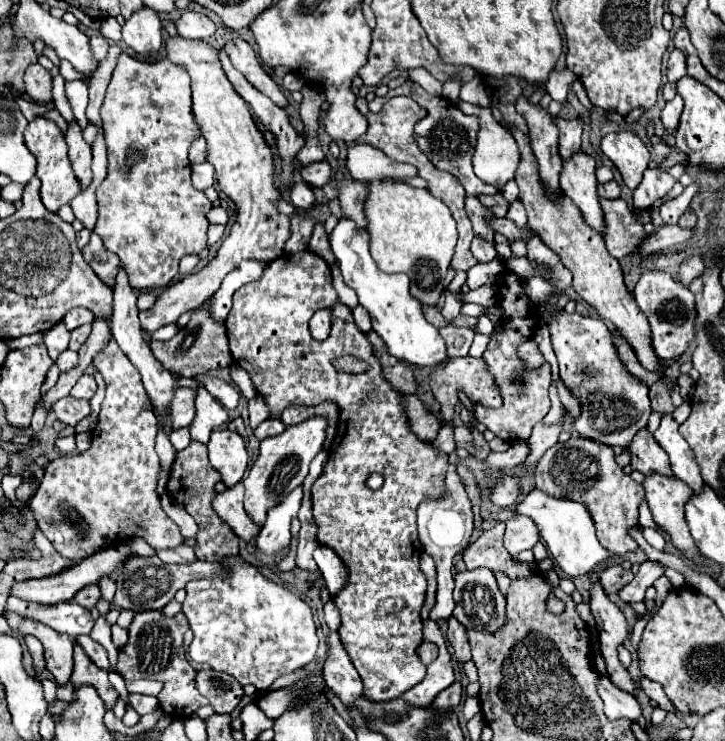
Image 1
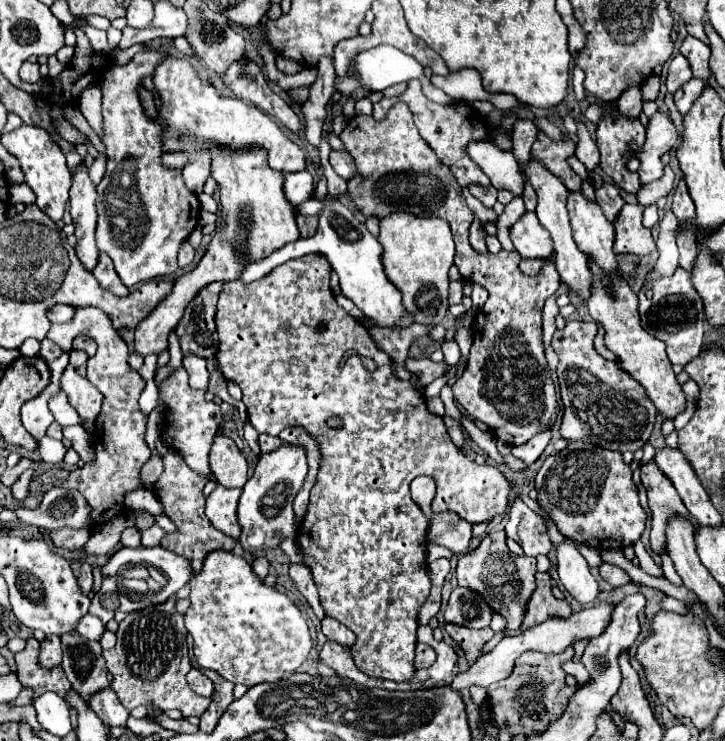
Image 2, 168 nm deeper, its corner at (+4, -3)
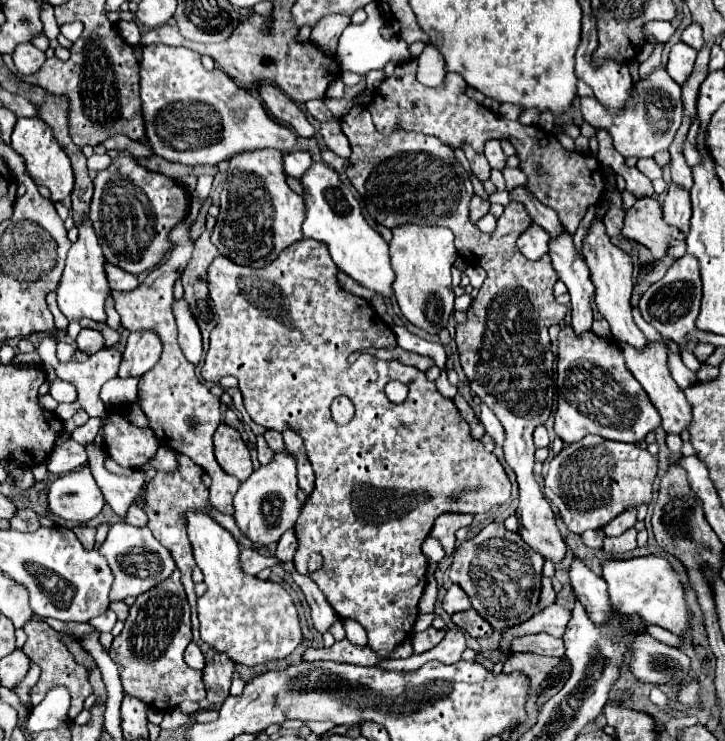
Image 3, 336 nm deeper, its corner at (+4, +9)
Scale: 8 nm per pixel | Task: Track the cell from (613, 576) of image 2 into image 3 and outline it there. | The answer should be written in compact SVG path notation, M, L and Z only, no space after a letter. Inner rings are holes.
M629 528L629 530L625 530L625 534L621 534L621 536L617 536L617 538L605 538L603 550L605 550L609 556L619 556L619 554L631 552L631 550L637 548L635 536L637 536L637 530L635 530L635 528Z

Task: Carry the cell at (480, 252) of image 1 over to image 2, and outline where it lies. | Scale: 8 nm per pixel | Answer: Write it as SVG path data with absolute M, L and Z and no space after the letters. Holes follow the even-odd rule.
M475 218L473 224L471 224L471 230L469 230L469 242L473 244L473 248L477 248L477 252L487 252L487 246L485 246L485 230L483 230L483 224Z

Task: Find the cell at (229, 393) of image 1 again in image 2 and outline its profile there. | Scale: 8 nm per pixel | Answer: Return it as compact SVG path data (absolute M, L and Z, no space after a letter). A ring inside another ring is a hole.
M185 354L183 366L185 366L187 374L189 374L189 386L191 388L199 388L199 390L207 390L209 372L205 368L205 360L195 356L195 354Z

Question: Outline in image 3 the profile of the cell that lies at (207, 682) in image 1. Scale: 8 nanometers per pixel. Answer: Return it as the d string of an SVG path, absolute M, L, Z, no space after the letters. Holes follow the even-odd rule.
M191 642L187 646L187 650L185 650L185 662L187 662L187 666L191 666L195 670L203 670L205 668L205 658L203 658L203 654L201 654L201 650L199 650L199 646L195 642Z

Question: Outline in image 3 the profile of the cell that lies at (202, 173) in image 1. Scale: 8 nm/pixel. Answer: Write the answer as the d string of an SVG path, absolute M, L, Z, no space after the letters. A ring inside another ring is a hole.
M151 44L143 48L141 100L145 112L145 136L149 138L153 152L169 162L179 162L187 166L215 166L217 162L223 162L229 156L245 150L275 148L287 154L297 144L295 132L287 124L275 122L263 108L261 100L253 98L247 90L237 86L233 78L229 78L225 72L221 70L207 72L201 64L201 56L183 46Z

